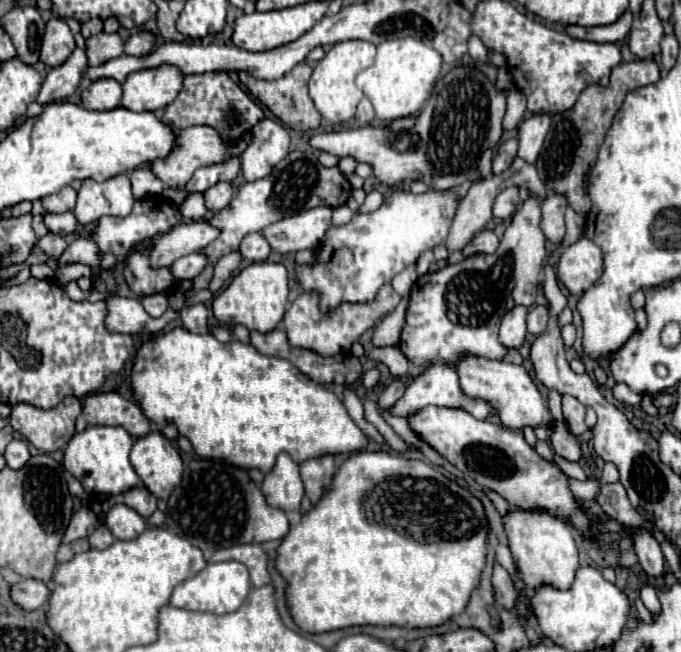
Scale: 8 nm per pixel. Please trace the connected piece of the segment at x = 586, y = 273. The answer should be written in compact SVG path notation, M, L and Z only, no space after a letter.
M583 236L563 250L557 266L557 276L559 280L563 276L563 284L571 294L583 294L601 278L601 274L603 254L593 240Z

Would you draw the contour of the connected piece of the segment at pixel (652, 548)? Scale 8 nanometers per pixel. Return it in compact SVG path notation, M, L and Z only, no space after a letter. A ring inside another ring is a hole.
M637 530L635 538L633 538L633 544L635 544L635 552L639 556L639 562L643 566L643 570L647 572L647 576L663 576L663 552L659 548L659 542L645 530Z

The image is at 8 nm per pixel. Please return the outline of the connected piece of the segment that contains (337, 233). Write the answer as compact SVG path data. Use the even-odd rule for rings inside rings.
M427 190L423 194L393 192L379 210L355 214L345 226L331 226L321 242L317 266L297 266L299 286L305 292L317 290L323 310L331 310L343 300L371 302L375 292L403 268L415 264L423 250L447 240L459 202L457 190Z

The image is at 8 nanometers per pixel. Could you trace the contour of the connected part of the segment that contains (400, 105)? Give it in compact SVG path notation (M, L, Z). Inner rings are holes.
M415 38L387 40L377 46L375 64L357 76L357 86L371 100L377 118L391 122L421 112L425 100L431 96L439 72L441 56L431 46Z

